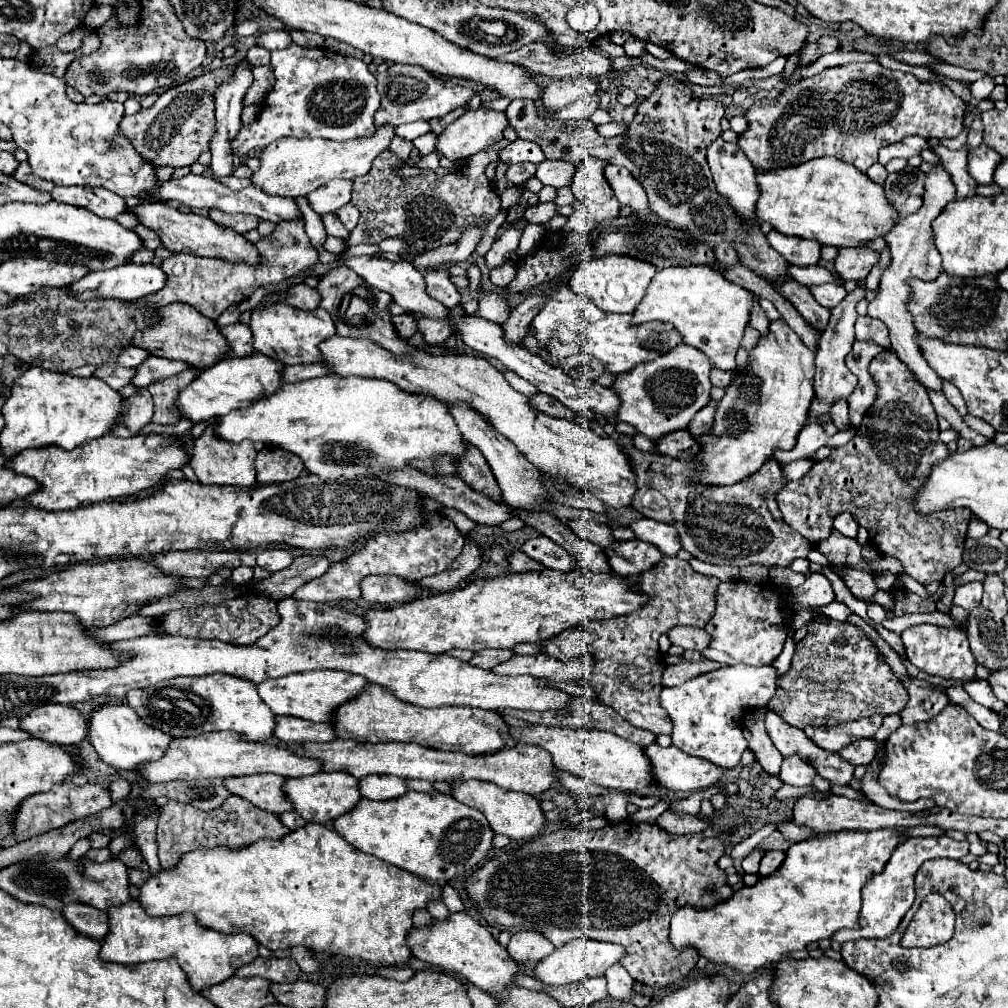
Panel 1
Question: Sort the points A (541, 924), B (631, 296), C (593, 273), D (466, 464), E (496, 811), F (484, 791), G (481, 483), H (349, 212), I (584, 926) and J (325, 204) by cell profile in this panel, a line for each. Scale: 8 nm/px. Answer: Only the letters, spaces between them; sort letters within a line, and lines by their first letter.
A I
B C
D G
E F
H
J

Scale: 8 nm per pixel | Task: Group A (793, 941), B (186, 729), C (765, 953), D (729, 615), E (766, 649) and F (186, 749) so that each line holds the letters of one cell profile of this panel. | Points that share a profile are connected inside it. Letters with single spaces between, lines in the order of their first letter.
A C
B
D E
F

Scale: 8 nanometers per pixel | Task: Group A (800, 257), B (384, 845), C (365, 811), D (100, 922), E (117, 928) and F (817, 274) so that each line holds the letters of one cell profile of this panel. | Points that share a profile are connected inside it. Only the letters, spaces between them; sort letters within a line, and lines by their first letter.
A
B C
D
E
F

